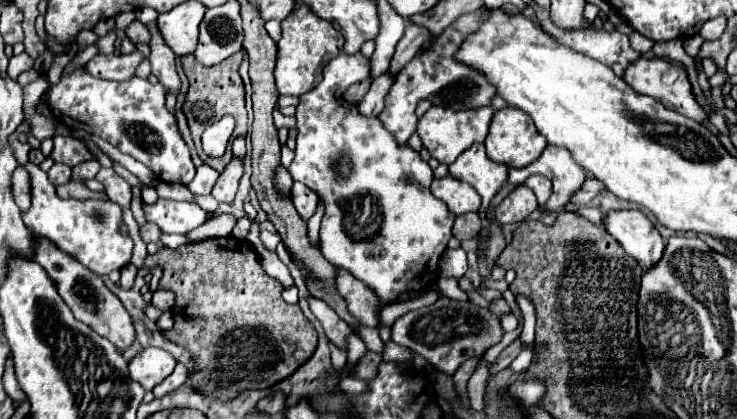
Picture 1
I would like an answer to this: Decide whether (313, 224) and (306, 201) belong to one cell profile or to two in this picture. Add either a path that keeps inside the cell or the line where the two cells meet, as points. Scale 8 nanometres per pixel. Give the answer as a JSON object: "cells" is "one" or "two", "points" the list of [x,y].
{"cells":"two","points":[[307,222],[315,214],[320,200]]}

